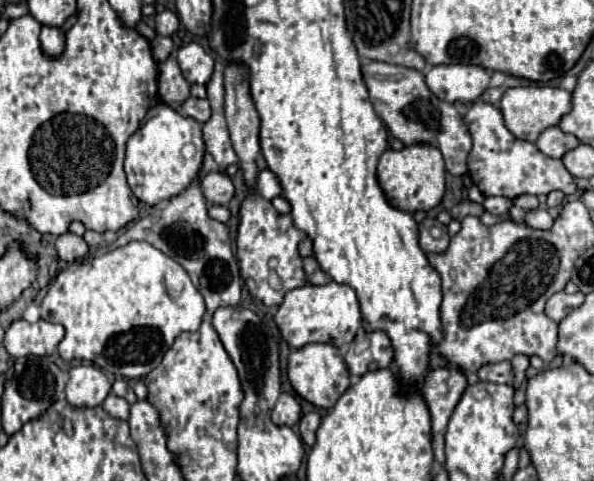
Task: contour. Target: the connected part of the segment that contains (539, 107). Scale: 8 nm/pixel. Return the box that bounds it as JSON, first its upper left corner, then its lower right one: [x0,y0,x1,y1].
[502,85,572,141]

